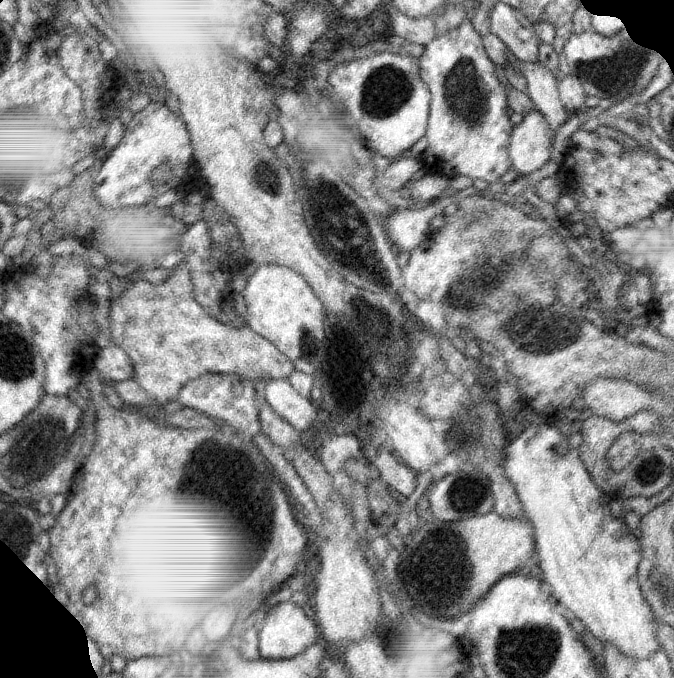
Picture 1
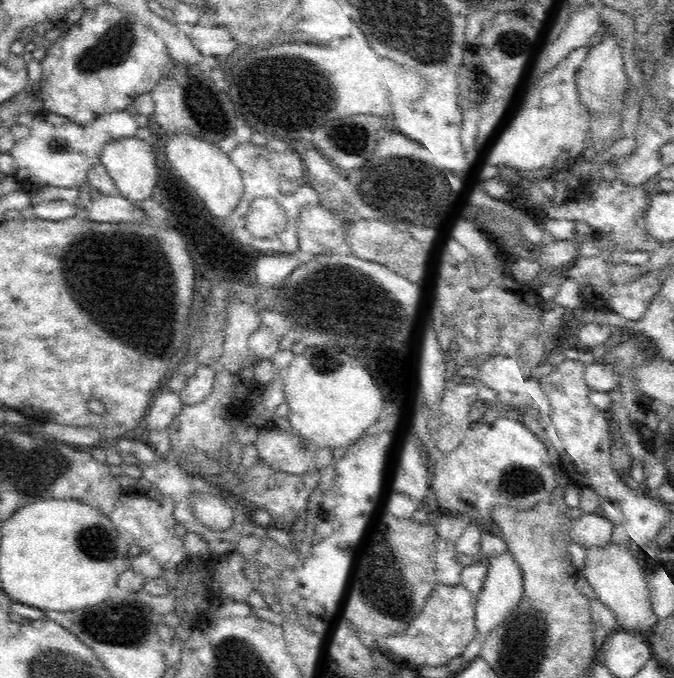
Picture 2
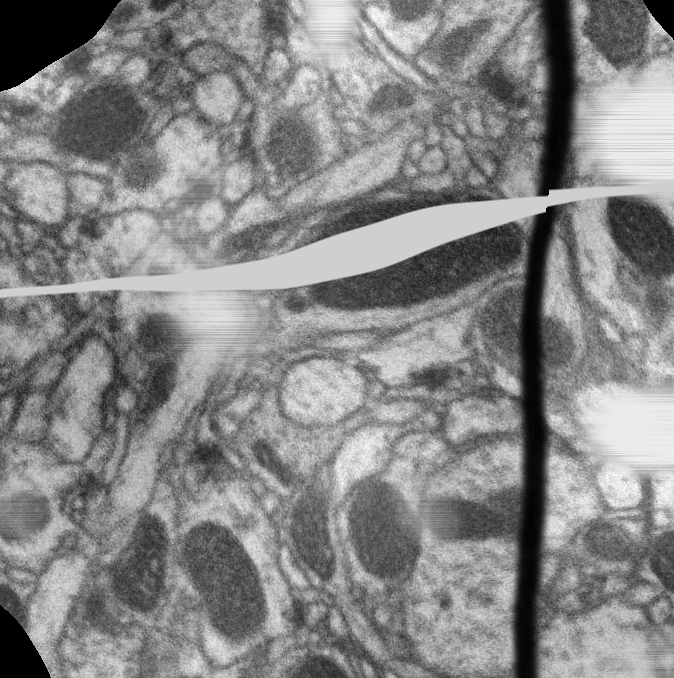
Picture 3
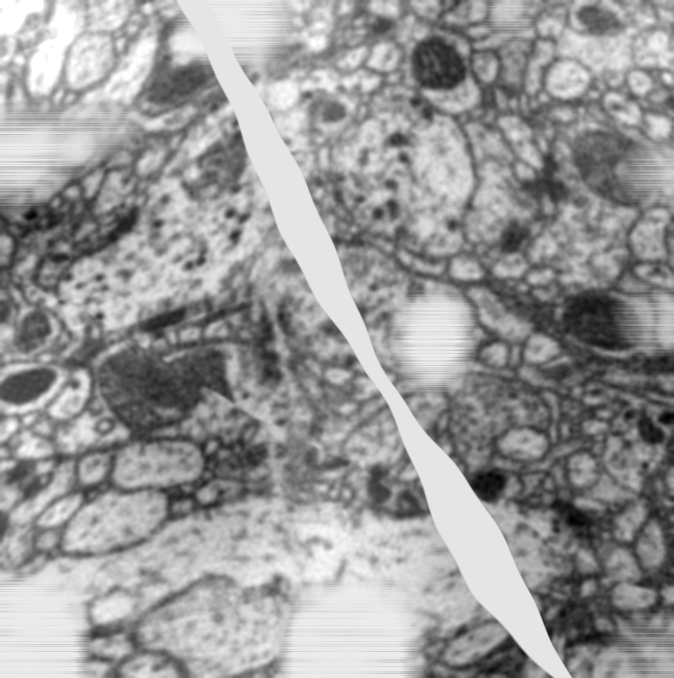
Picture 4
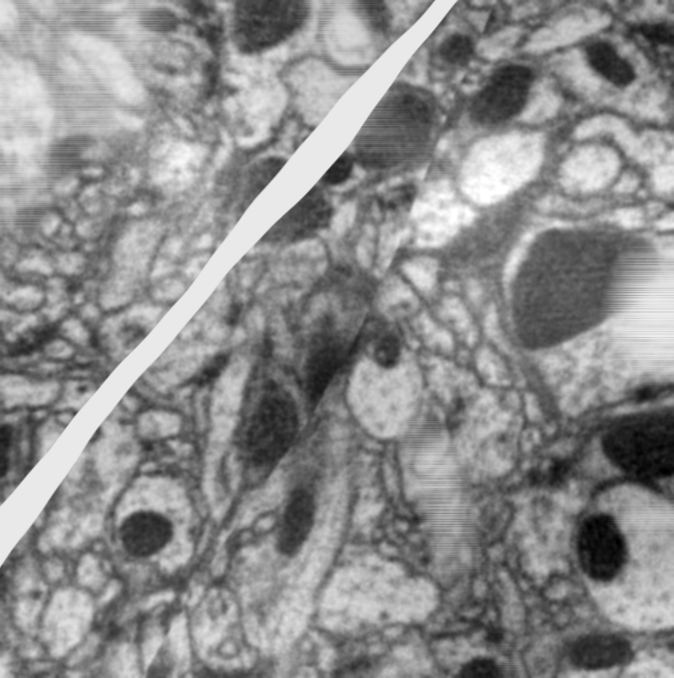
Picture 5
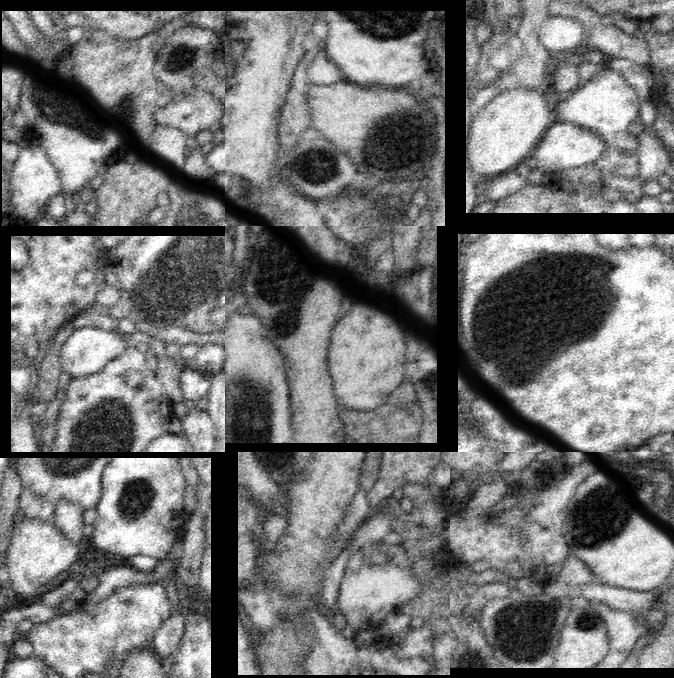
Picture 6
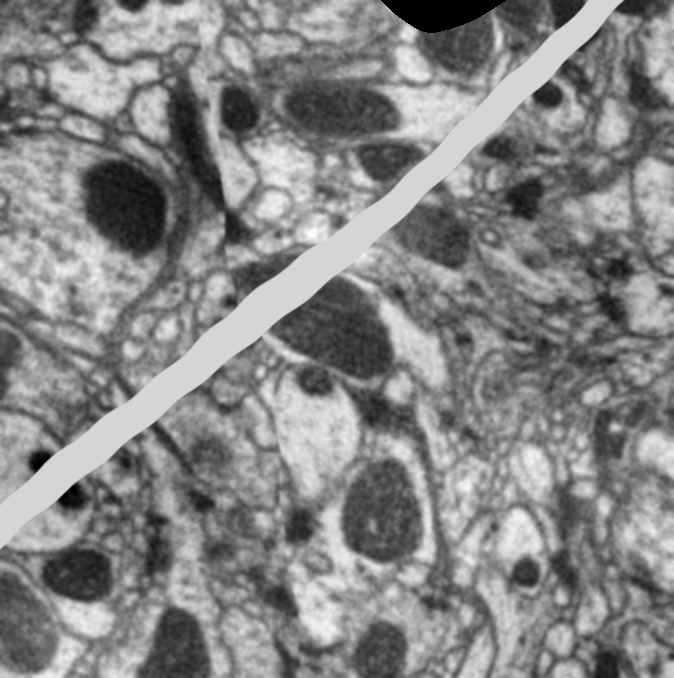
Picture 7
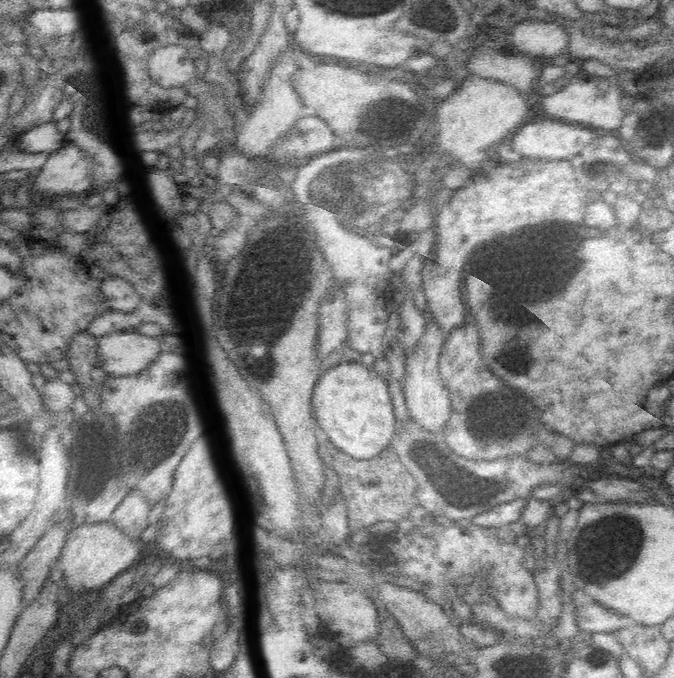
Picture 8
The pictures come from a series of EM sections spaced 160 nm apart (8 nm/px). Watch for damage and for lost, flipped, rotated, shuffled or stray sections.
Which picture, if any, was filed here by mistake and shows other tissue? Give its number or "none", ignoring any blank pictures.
4

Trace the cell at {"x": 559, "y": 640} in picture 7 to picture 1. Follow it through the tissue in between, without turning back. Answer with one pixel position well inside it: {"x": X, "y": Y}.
{"x": 421, "y": 31}

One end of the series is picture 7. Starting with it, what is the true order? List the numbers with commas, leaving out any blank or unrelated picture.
7, 2, 5, 1, 6, 8, 3

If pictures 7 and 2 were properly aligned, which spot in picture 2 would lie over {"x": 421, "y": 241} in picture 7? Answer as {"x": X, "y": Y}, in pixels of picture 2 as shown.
{"x": 419, "y": 211}

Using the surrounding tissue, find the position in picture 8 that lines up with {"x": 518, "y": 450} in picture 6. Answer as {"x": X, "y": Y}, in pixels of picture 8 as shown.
{"x": 492, "y": 488}

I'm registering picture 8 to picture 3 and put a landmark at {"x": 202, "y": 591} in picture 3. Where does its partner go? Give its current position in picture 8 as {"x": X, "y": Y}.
{"x": 463, "y": 602}

